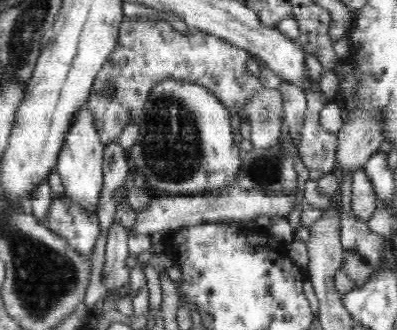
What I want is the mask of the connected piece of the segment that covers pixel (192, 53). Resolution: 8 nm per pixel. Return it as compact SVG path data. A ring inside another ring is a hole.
M123 20L117 44L97 73L86 104L91 109L92 124L101 143L103 146L110 144L117 140L126 126L137 125L154 86L168 79L204 86L226 107L239 104L245 112L244 119L250 123L254 148L267 150L275 146L283 129L283 95L279 89L267 89L245 74L247 60L249 52L245 49L207 32L194 31L183 35L165 21ZM105 82L114 82L117 86L112 95L105 91Z

